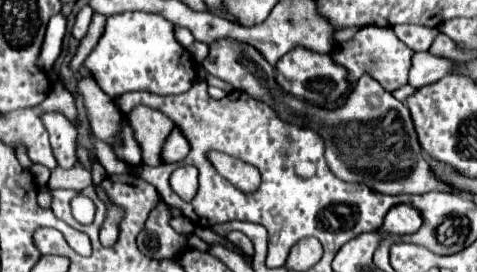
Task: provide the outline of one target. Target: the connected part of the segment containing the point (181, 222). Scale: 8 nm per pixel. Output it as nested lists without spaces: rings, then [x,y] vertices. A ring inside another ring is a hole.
[[[183,215],[179,216],[178,218],[171,219],[170,225],[180,234],[193,233],[195,230],[195,226],[192,224],[192,221],[188,220],[188,218]]]

